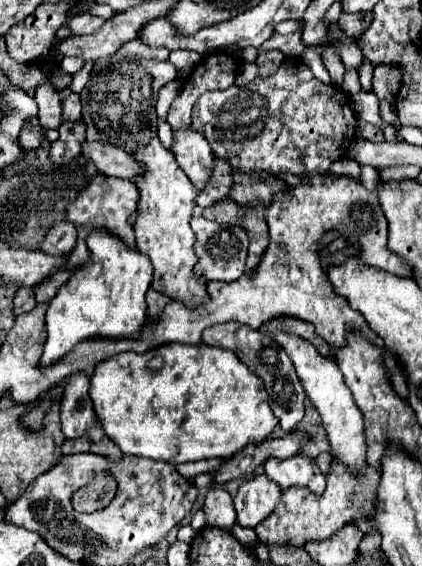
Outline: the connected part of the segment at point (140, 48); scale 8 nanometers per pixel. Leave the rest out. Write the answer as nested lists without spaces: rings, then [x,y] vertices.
[[[132,40],[130,44],[126,44],[124,48],[120,48],[114,56],[120,56],[120,58],[142,58],[165,61],[168,60],[170,50],[167,48],[154,48],[146,46],[144,42],[140,40]]]

